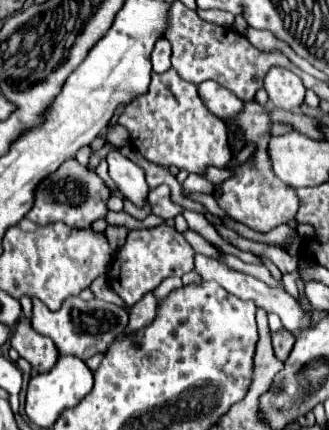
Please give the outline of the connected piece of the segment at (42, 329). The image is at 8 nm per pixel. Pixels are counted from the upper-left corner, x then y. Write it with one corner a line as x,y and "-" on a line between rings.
68,297
68,301
64,301
64,305
58,311
50,311
42,301
32,301
32,303
34,303
32,327
38,333
48,335
56,343
60,355
76,355
80,359
88,359
96,353
104,353
108,345
112,345
112,341
118,335
122,335
130,317
128,309
96,299
82,301
80,297

